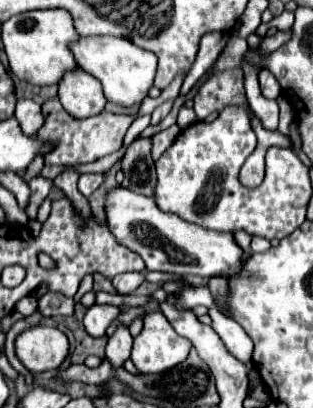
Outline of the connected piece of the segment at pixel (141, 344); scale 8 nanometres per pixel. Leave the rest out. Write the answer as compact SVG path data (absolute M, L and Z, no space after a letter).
M161 311L143 317L143 329L133 339L131 361L139 373L161 373L187 359L189 339L177 335Z

